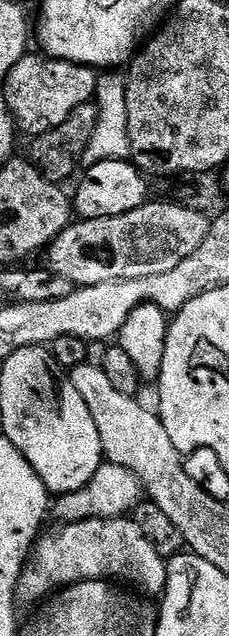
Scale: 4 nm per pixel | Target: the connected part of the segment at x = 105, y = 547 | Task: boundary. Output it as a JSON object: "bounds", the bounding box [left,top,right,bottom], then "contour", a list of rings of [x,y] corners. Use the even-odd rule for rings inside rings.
{"bounds":[17,517,167,603],"contour":[[[130,517],[81,520],[60,525],[58,529],[56,534],[38,539],[23,575],[19,577],[17,598],[20,603],[42,603],[48,596],[68,586],[76,586],[78,582],[132,582],[136,591],[147,596],[162,595],[166,589],[167,559],[149,544],[145,532],[141,532]]]}

